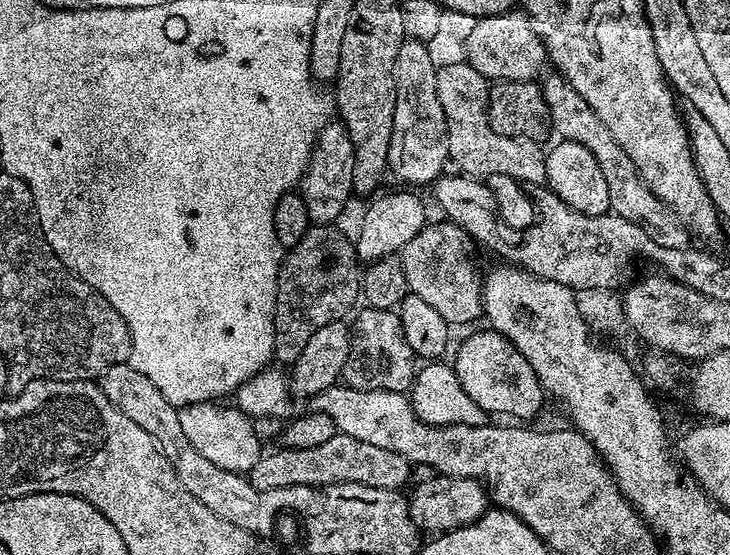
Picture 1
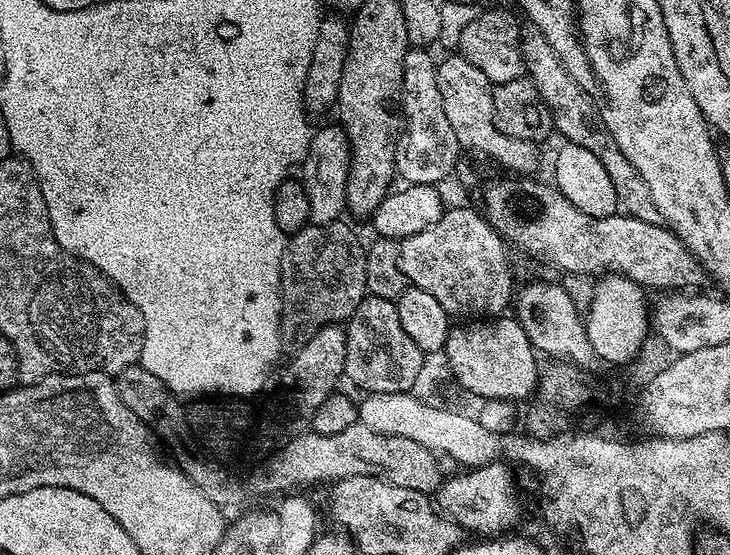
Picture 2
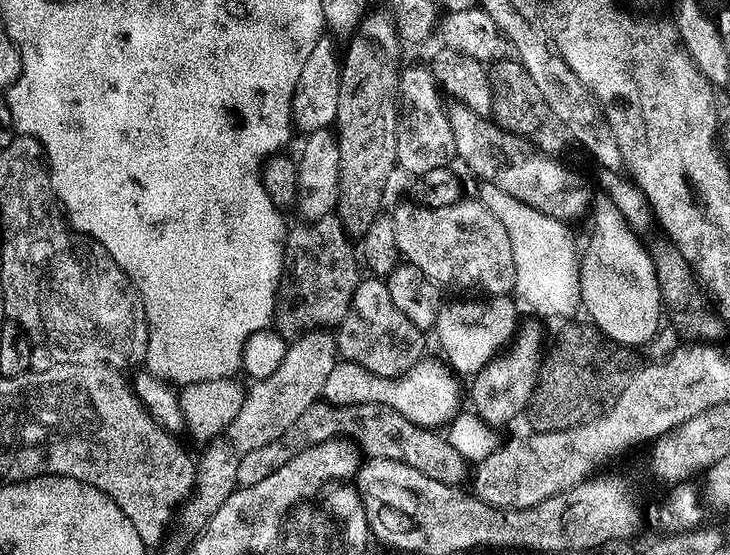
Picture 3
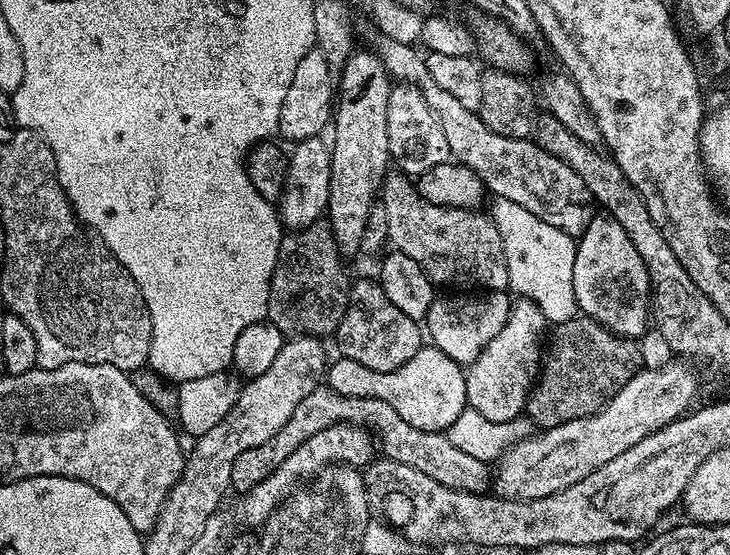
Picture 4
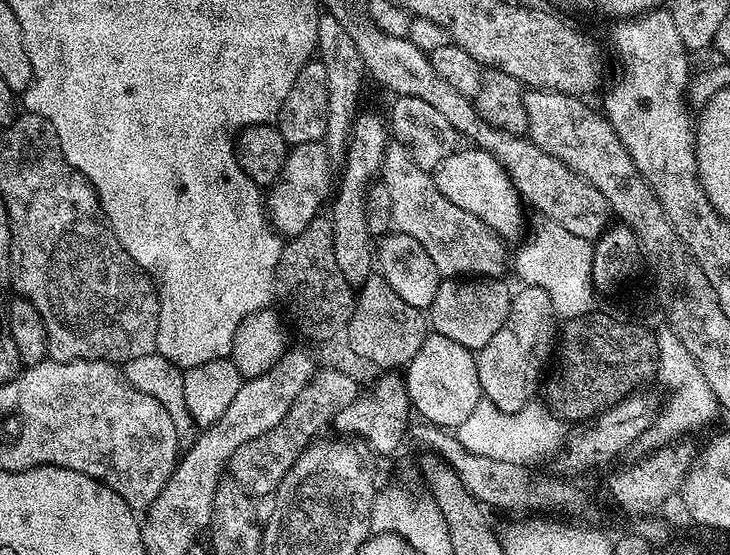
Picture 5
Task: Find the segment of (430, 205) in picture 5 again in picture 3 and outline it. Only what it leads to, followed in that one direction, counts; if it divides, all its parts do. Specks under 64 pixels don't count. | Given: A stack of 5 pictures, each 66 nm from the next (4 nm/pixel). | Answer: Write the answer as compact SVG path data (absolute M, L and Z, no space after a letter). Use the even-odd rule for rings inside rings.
M457 199L454 204L441 208L421 209L412 212L396 225L398 250L401 257L426 277L437 289L462 290L464 294L479 294L490 298L508 296L514 290L514 254L510 250L510 234L506 234L506 226L486 210L479 199Z

